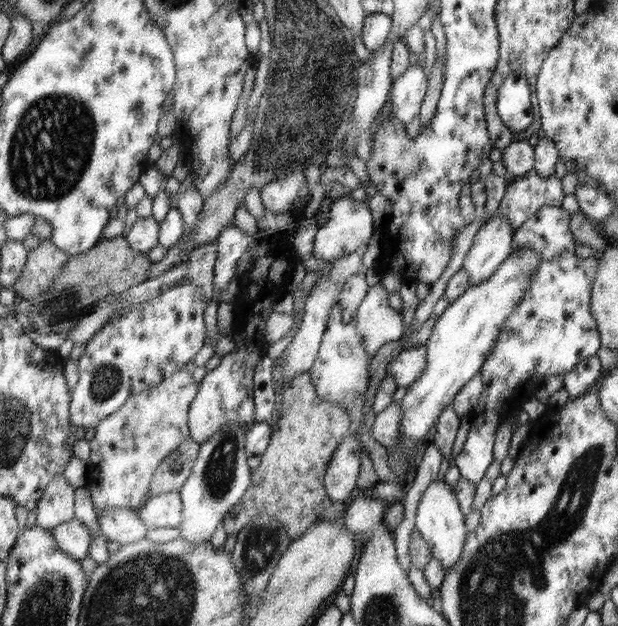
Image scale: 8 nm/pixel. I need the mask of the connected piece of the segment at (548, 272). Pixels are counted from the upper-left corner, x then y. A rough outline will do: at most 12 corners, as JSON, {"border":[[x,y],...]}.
{"border":[[542,207],[513,250],[541,256],[481,372],[452,460],[475,485],[495,434],[546,376],[602,346],[598,260],[576,257],[570,214]]}

